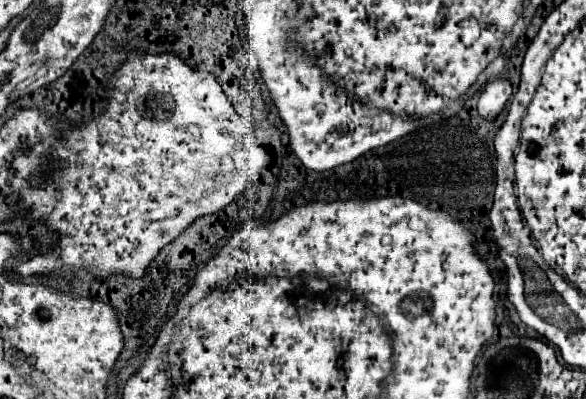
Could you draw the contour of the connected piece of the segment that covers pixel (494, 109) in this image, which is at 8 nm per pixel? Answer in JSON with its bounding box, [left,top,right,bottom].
[478,80,512,120]

